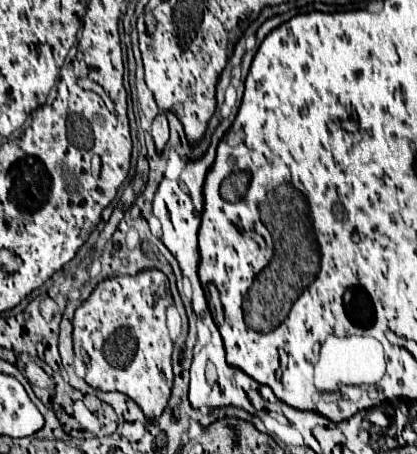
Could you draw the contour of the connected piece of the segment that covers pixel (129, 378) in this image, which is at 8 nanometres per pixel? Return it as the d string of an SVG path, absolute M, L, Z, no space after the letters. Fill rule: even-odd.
M147 268L135 276L101 280L75 310L73 318L73 346L75 356L82 358L87 366L85 382L99 390L127 394L151 420L163 414L173 386L173 342L165 324L169 304L173 304L173 296L167 276L157 268Z

